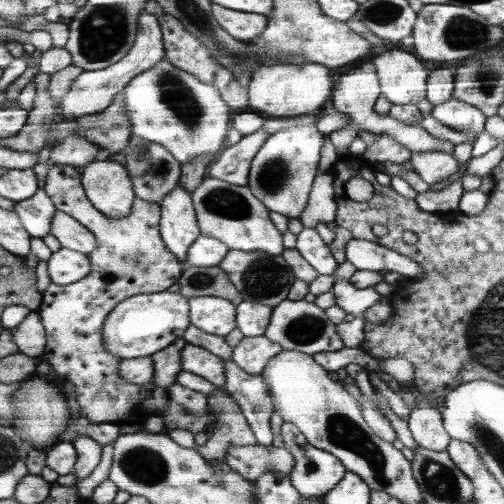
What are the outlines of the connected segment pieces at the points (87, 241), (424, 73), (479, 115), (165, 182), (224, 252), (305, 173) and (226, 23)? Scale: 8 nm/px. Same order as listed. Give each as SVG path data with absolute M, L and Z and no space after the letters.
M58 211L53 223L51 233L60 240L64 248L71 248L88 255L98 248L99 240L95 232L68 212Z
M392 50L378 54L371 60L379 78L381 94L394 104L416 104L422 99L426 99L428 70L416 60L412 53L402 50Z
M450 98L442 104L433 105L431 115L442 124L461 131L468 131L476 138L485 127L487 115L476 105Z
M134 136L124 151L127 154L128 170L140 198L153 203L162 203L168 194L181 184L184 164L180 160L176 160L175 154L163 144Z
M202 235L190 247L188 264L185 269L194 266L214 267L222 265L227 260L228 253L232 250L227 242L208 235Z
M317 121L312 125L298 125L269 135L251 160L247 187L274 212L299 218L316 178L324 135L317 128Z
M213 3L213 11L221 25L240 41L254 39L267 28L267 16L253 12L242 12Z

